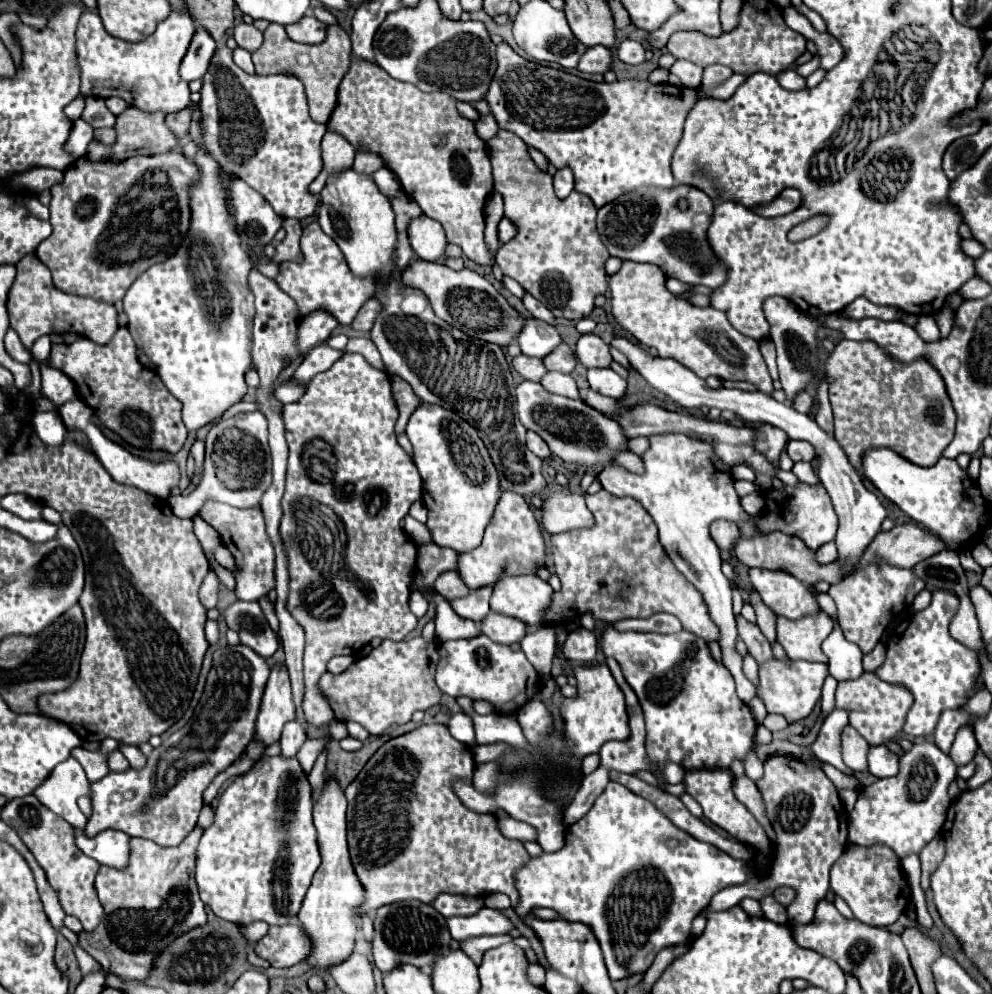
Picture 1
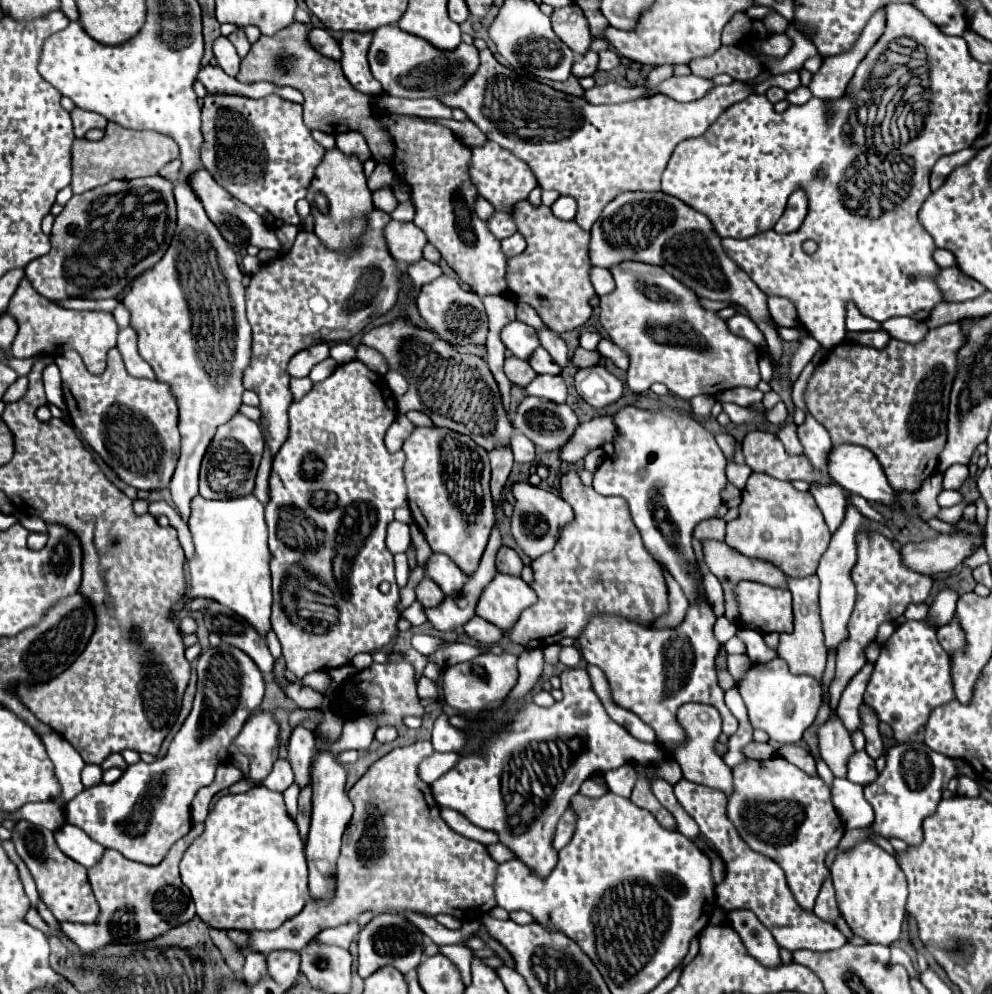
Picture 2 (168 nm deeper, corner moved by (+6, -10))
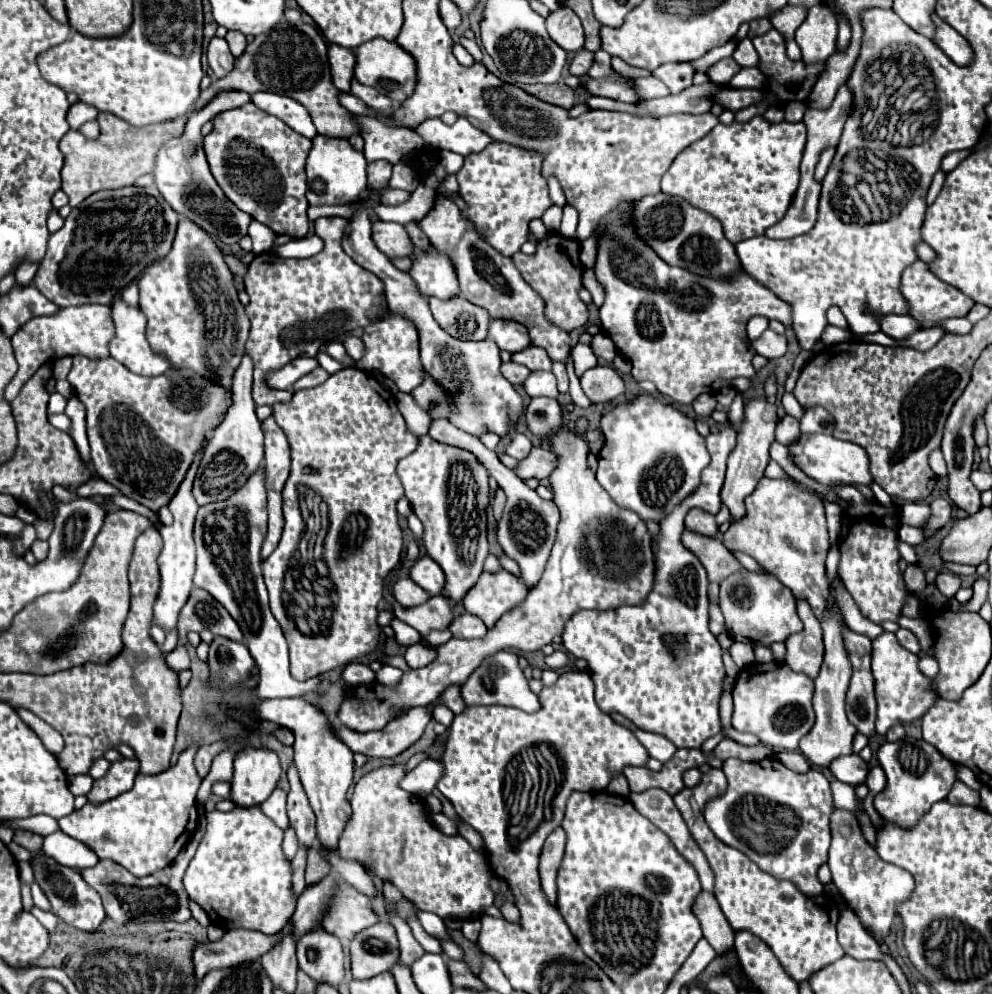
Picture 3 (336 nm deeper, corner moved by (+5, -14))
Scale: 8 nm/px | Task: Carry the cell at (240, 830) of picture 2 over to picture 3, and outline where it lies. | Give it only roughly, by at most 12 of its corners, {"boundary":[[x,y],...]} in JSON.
{"boundary":[[260,810],[208,812],[184,874],[222,930],[294,914],[284,832]]}

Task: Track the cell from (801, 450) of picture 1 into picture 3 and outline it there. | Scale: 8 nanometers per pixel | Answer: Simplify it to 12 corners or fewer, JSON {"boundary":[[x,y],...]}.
{"boundary":[[782,416],[776,424],[776,440],[784,446],[800,436],[798,420]]}

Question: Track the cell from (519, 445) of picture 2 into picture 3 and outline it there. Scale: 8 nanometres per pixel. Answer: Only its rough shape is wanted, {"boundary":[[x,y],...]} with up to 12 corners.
{"boundary":[[514,432],[506,454],[522,460],[530,454],[532,442]]}

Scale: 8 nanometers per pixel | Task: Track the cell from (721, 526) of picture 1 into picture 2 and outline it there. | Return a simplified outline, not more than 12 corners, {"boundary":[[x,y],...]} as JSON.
{"boundary":[[725,520],[701,522],[693,536],[699,542],[725,540]]}

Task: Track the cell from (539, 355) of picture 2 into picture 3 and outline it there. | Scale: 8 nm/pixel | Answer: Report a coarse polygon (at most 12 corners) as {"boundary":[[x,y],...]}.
{"boundary":[[528,346],[512,360],[528,370],[552,370],[546,350]]}

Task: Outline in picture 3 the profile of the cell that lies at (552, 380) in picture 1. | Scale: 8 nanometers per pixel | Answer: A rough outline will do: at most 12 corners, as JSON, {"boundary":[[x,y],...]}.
{"boundary":[[530,372],[524,380],[528,396],[558,398],[552,372]]}

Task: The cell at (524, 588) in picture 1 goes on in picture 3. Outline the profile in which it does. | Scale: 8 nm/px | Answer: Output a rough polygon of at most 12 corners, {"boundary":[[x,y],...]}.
{"boundary":[[506,570],[482,572],[462,598],[492,628],[528,588]]}

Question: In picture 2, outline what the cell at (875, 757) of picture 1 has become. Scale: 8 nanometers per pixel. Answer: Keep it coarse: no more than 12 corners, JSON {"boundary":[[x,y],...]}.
{"boundary":[[865,752],[849,758],[847,778],[869,786],[879,772],[875,760]]}

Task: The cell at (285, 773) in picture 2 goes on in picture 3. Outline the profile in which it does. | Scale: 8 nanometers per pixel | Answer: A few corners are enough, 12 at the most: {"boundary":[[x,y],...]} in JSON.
{"boundary":[[276,788],[262,812],[274,820],[280,830],[288,828],[286,794]]}

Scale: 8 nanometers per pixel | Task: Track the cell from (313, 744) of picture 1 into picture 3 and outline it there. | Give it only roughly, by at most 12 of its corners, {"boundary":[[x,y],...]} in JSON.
{"boundary":[[294,830],[284,832],[284,850],[286,860],[294,858],[298,842]]}

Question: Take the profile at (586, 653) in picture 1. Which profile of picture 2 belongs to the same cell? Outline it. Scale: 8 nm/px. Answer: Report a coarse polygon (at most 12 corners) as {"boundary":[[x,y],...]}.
{"boundary":[[575,646],[561,650],[559,660],[567,668],[575,668],[581,652]]}

